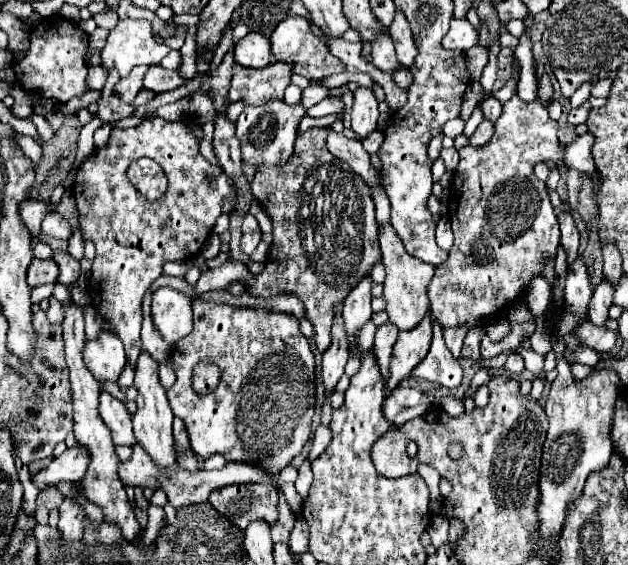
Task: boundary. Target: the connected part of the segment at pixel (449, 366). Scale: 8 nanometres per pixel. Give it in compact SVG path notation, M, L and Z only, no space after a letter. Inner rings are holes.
M432 319L432 327L434 327L434 335L432 335L430 351L424 357L424 361L414 369L412 377L420 377L444 385L448 389L456 389L462 381L462 367L458 359L452 357L450 349L446 349L442 325L436 319Z

